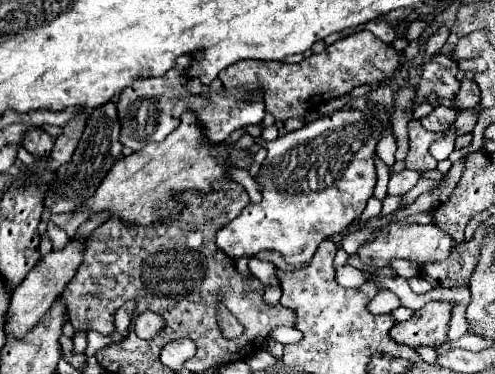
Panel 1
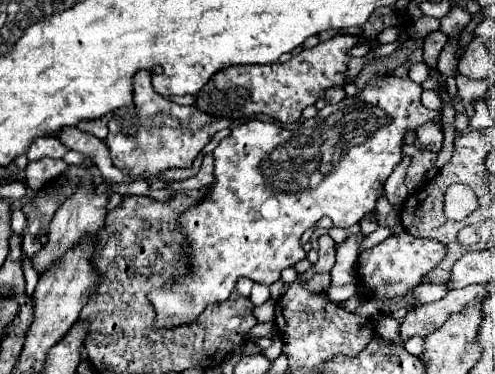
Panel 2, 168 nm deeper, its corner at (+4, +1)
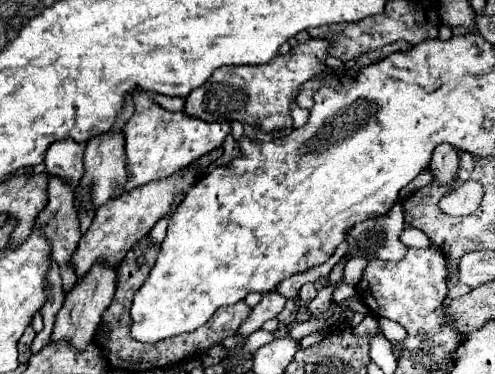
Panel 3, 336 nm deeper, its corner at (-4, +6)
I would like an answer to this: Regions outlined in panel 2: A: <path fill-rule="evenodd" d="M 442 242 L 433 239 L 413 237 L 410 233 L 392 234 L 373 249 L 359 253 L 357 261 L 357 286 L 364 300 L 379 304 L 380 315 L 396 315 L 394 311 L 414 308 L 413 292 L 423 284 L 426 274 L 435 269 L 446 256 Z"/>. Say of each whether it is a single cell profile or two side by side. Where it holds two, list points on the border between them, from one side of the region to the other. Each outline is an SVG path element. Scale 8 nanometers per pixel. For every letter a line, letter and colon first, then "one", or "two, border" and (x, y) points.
A: one

